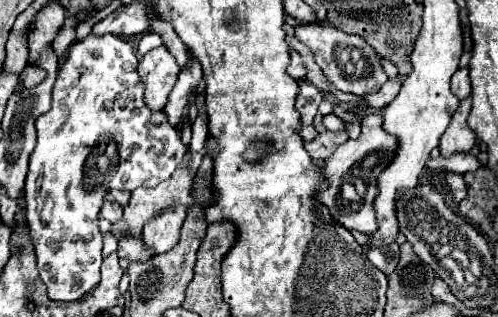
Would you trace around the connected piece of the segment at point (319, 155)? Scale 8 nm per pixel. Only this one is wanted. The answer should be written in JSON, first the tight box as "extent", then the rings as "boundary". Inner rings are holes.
{"extent":[305,131,347,165],"boundary":[[[325,131],[319,133],[313,141],[305,141],[305,149],[311,155],[311,161],[315,165],[321,165],[323,159],[331,155],[331,151],[335,151],[335,147],[343,141],[347,141],[347,131]]]}

